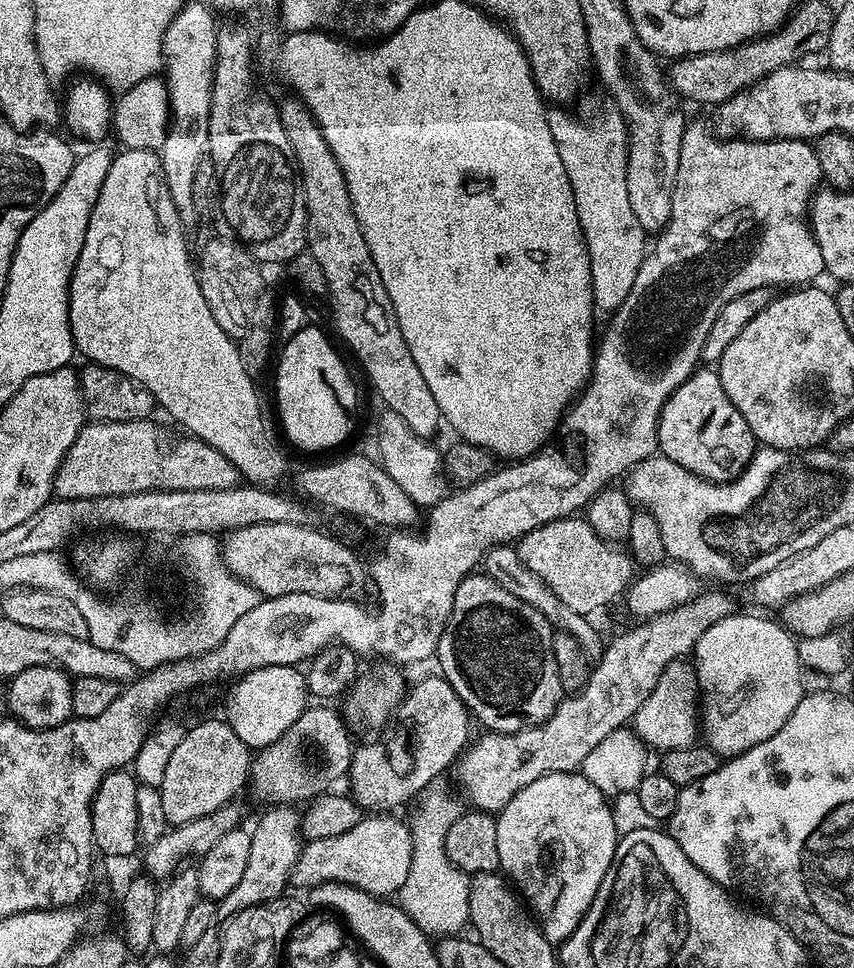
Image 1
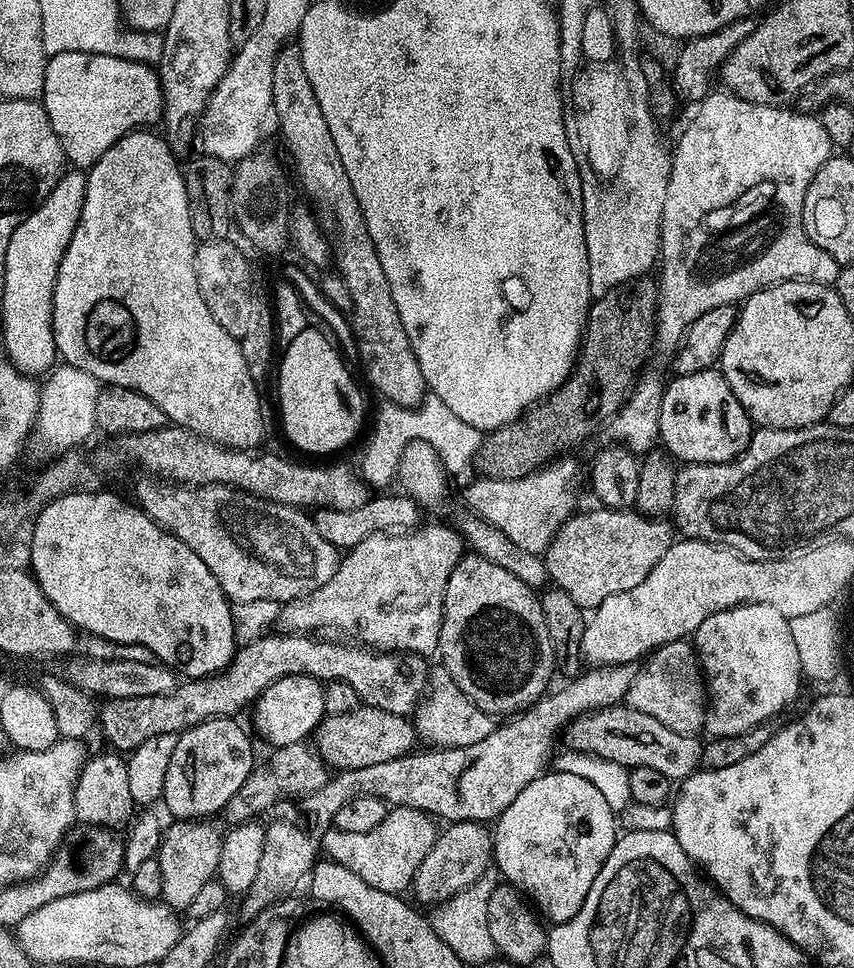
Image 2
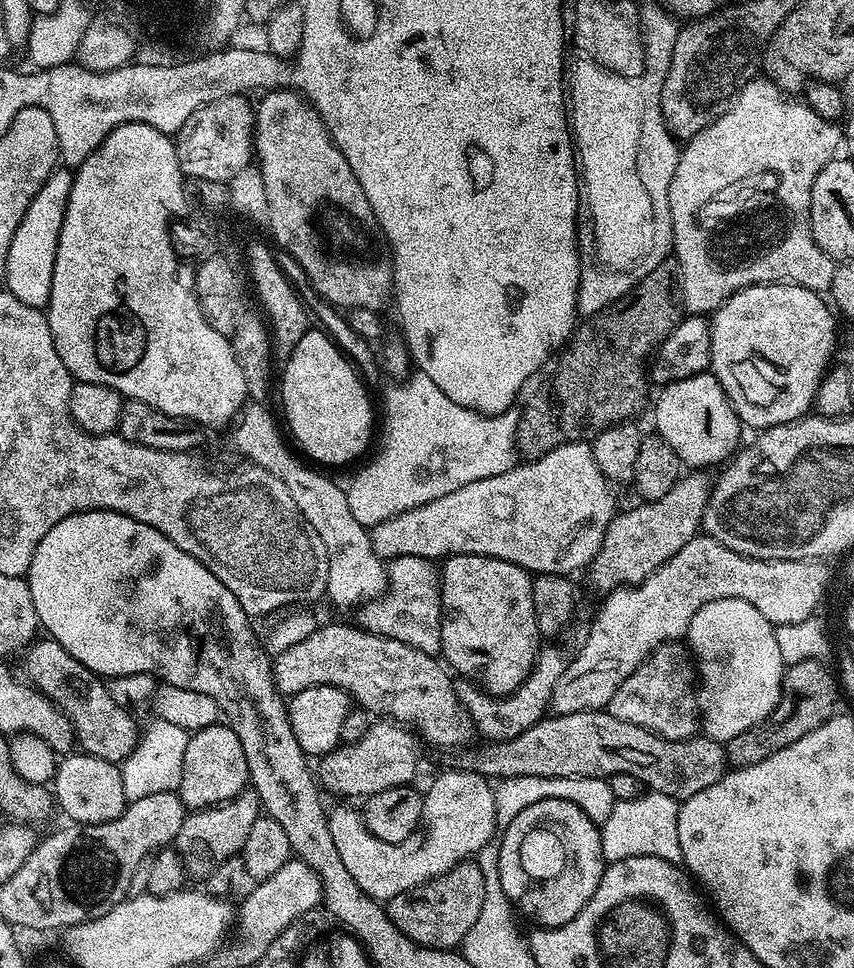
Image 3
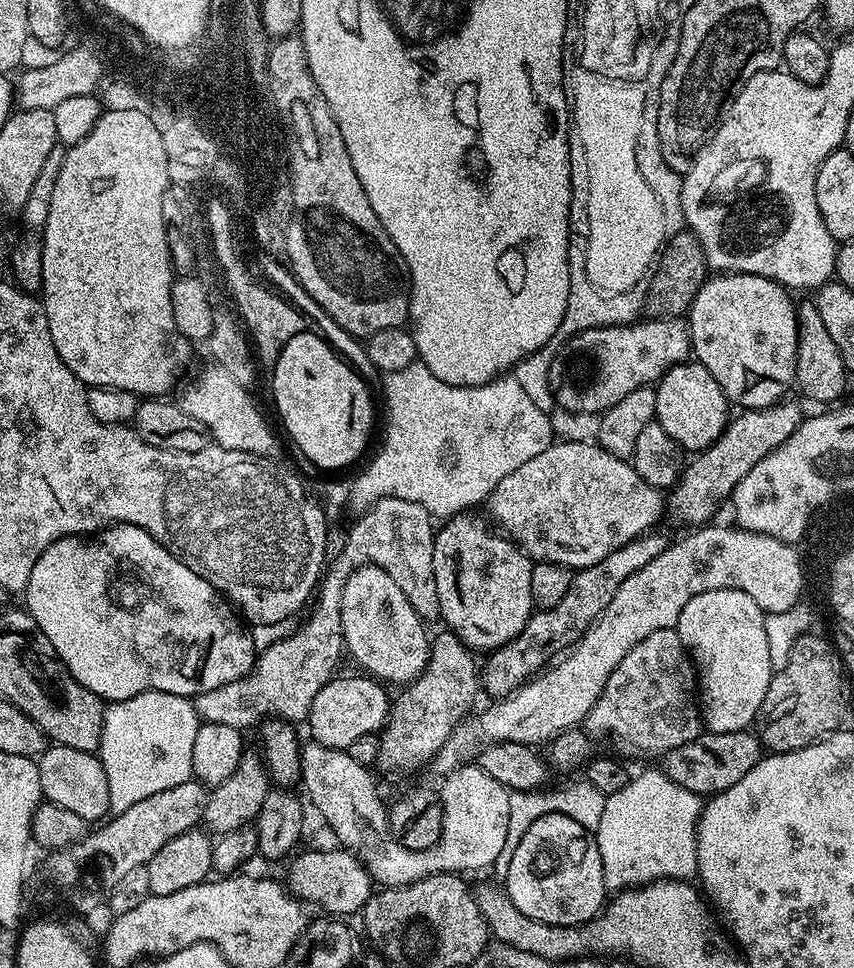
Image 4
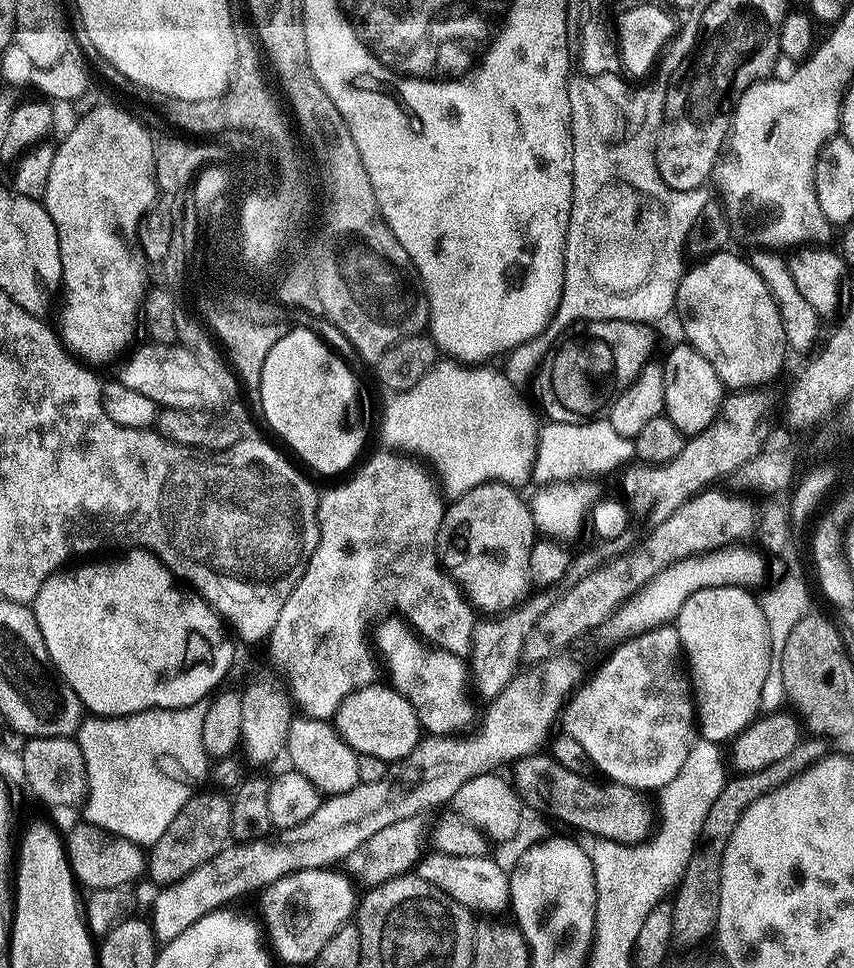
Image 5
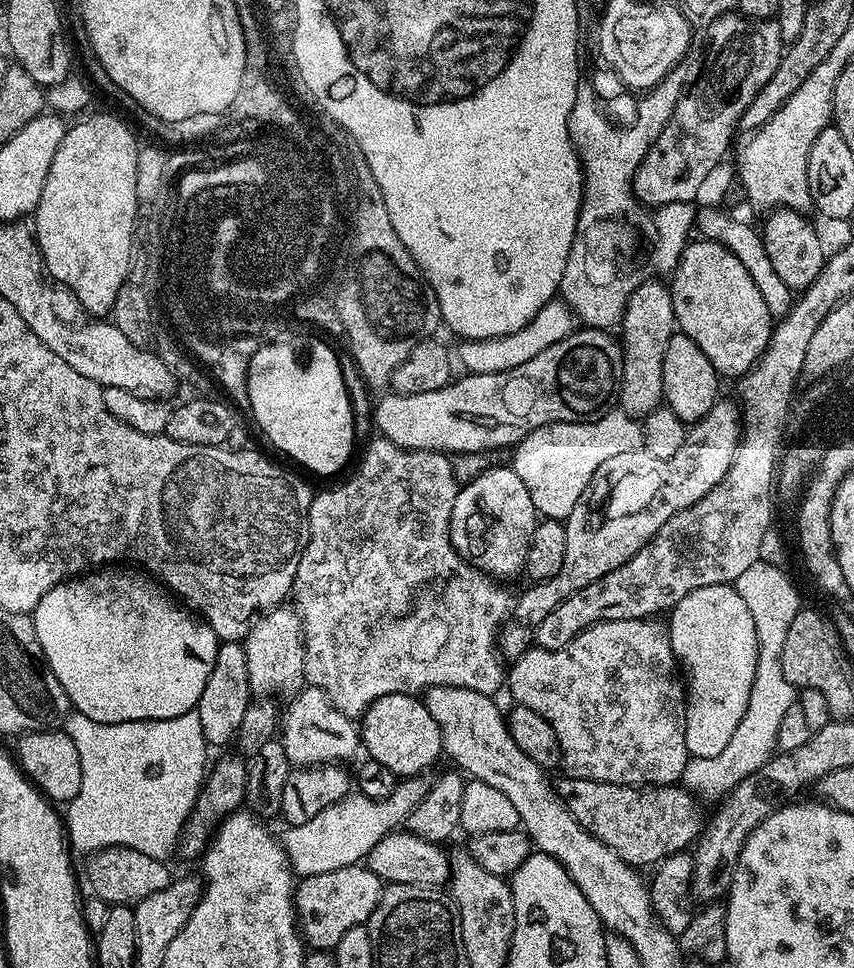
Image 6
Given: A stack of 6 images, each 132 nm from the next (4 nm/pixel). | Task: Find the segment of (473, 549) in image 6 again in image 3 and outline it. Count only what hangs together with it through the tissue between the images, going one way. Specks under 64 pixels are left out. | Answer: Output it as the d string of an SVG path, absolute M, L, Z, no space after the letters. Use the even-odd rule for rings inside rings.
M450 556L443 564L444 572L442 568L438 576L442 622L440 652L447 667L457 677L475 682L492 697L513 695L518 689L516 687L531 677L542 644L534 622L533 577L525 568L493 556Z

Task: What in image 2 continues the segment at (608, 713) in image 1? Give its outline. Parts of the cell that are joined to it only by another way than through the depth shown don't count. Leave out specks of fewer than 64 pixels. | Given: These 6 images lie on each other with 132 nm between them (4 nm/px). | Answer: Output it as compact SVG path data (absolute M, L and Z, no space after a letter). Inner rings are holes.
M610 664L607 666L592 666L587 669L583 674L569 679L565 688L560 688L549 691L547 694L540 697L536 701L535 705L517 715L520 724L515 724L512 719L508 722L512 725L512 728L508 728L508 732L502 732L498 726L496 726L491 734L492 740L488 737L482 739L478 745L462 746L461 748L440 748L439 750L428 750L430 752L420 752L416 750L409 756L403 756L402 758L394 758L390 762L378 762L378 766L364 766L358 768L341 769L334 775L331 775L326 783L323 784L320 790L316 790L314 794L308 795L304 801L301 801L301 808L304 808L305 812L310 814L311 818L318 824L333 823L336 819L337 812L342 810L346 806L347 802L352 802L356 798L374 797L384 801L389 806L407 806L409 808L416 808L419 812L426 812L429 816L436 818L441 816L444 822L455 822L458 820L475 820L477 822L492 822L495 821L497 816L500 816L506 810L506 806L510 806L510 802L514 802L514 798L518 798L518 794L522 794L522 790L526 790L526 786L530 786L530 782L534 782L540 776L543 776L545 772L549 771L550 765L553 763L554 753L557 751L556 740L558 744L558 737L568 728L570 724L577 717L581 717L585 714L592 712L598 712L601 708L611 708L619 705L621 701L627 697L628 687L632 684L632 681L636 679L638 668L636 664Z

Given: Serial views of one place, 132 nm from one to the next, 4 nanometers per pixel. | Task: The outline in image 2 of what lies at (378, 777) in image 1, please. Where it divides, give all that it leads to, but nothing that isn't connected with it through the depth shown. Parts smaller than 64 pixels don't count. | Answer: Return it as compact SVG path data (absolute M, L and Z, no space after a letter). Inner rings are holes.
M436 664L429 669L427 673L427 690L425 696L419 701L414 712L414 727L417 735L436 748L461 748L462 746L478 745L482 739L491 734L496 727L493 717L487 712L481 710L468 695L462 694L461 688L454 678L451 678L449 671L442 664Z

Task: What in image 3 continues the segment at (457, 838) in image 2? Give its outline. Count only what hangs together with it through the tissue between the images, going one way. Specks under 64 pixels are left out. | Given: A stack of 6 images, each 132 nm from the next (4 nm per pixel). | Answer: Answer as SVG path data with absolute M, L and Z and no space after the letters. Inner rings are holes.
M476 862L455 864L441 876L387 901L387 914L406 938L424 948L459 949L470 926L474 926L474 922L478 922L478 914L482 914L484 873L485 869Z

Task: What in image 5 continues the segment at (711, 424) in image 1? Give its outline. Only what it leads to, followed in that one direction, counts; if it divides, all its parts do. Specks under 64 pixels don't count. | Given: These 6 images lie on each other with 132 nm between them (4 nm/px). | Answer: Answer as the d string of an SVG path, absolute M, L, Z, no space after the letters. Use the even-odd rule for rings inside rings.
M687 342L679 343L674 345L669 350L668 357L663 357L662 360L666 378L666 402L663 415L668 416L670 422L674 422L674 426L678 426L678 430L682 430L682 434L687 438L698 435L702 430L706 430L706 426L710 426L714 422L724 401L726 389L724 383L718 378L718 374L714 374L714 366L710 366L710 362L706 362L706 358L702 358L702 354L698 354L698 350L694 350L692 345Z

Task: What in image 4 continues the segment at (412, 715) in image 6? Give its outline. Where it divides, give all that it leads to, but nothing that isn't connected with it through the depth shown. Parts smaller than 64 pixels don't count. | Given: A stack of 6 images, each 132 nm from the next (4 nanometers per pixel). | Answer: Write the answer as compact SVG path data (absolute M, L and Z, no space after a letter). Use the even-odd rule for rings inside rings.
M367 674L360 676L333 675L332 679L318 690L308 711L306 727L312 731L311 739L327 748L347 750L352 742L363 735L379 733L388 720L390 692L383 683Z

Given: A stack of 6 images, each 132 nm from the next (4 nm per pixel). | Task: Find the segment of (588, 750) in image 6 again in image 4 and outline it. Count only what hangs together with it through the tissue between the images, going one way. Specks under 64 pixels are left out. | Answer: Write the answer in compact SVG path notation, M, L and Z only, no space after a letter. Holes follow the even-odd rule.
M675 628L654 630L647 638L642 638L622 662L610 674L598 702L584 719L583 727L593 737L617 736L624 744L629 744L636 752L645 752L648 756L662 758L668 752L686 746L692 740L699 740L702 735L702 717L698 703L698 681L696 679L696 666L689 656L682 638Z

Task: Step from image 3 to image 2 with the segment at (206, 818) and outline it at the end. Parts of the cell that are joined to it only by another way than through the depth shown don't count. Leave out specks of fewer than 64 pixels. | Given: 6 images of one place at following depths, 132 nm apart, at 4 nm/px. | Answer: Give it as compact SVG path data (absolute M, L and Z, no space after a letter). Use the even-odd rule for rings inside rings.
M176 820L166 830L161 840L158 859L162 870L162 890L160 896L163 903L173 910L187 910L190 902L201 892L202 886L210 882L221 871L220 855L224 841L222 832L212 822L194 820Z

